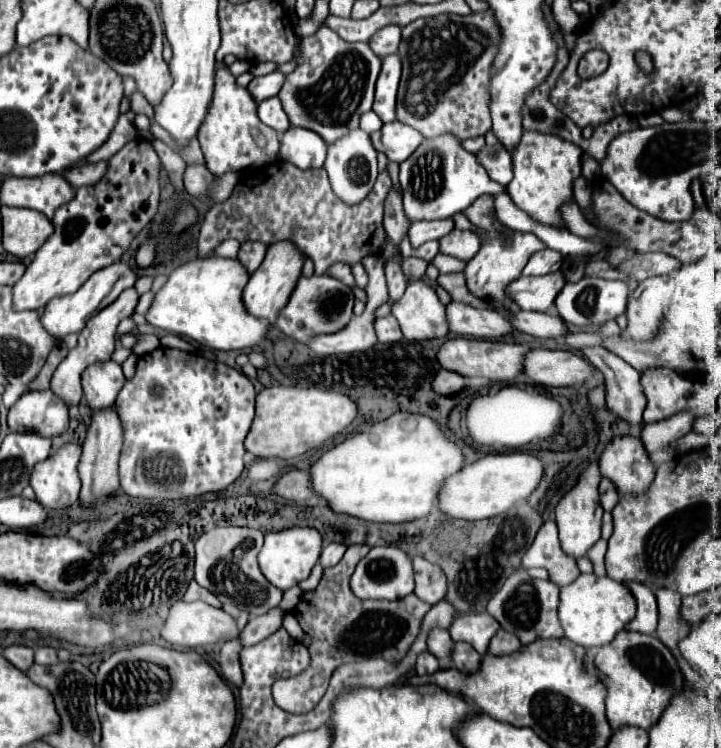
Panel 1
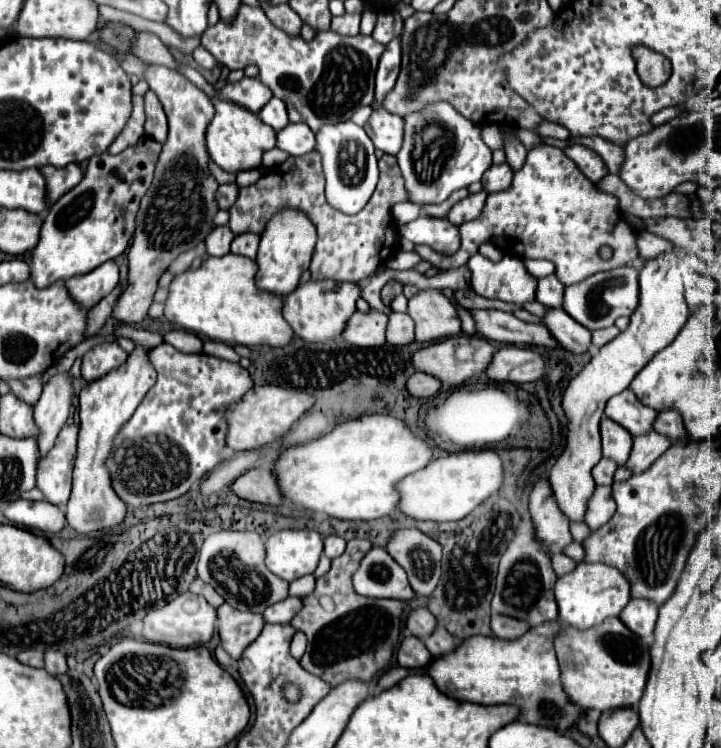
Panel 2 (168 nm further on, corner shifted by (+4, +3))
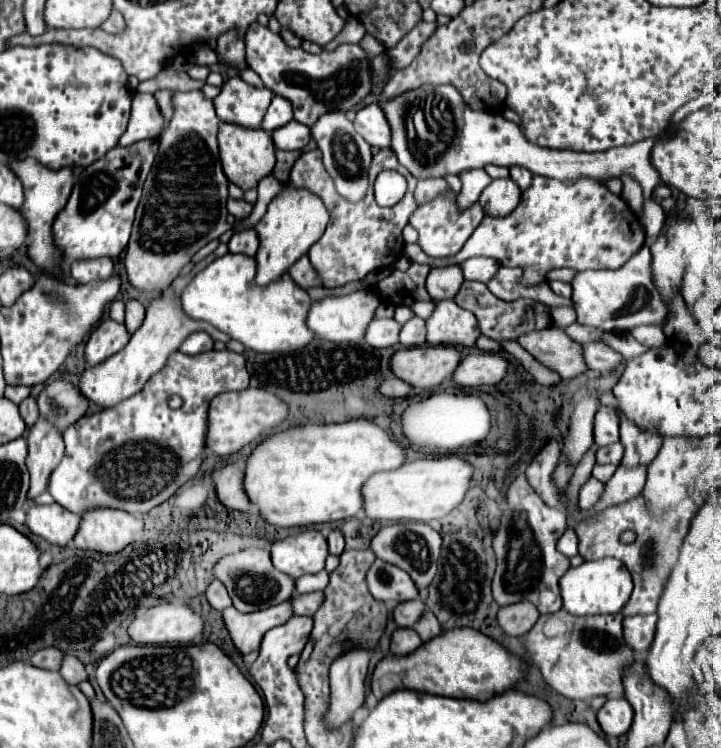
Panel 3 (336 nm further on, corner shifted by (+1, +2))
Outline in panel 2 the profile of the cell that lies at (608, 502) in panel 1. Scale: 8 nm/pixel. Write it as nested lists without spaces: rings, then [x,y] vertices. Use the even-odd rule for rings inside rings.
[[[602,458],[594,468],[592,468],[592,478],[596,484],[612,484],[612,474],[616,472],[618,464],[610,458]]]

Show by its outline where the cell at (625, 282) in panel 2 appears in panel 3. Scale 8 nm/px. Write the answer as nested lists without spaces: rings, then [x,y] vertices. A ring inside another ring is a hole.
[[[643,245],[639,253],[635,253],[621,269],[615,271],[581,271],[571,281],[573,287],[573,303],[577,311],[577,323],[597,327],[611,333],[629,331],[635,325],[661,325],[665,319],[665,305],[651,283],[651,253],[649,247]]]

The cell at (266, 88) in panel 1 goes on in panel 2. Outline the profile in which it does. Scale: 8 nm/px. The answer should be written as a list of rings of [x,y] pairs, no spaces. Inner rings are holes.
[[[180,65],[179,72],[210,98],[218,97],[222,100],[230,100],[232,104],[238,104],[238,106],[250,110],[252,114],[258,114],[260,108],[272,98],[272,92],[258,78],[242,78],[240,82],[226,84],[224,88],[215,90],[197,70],[187,65]]]

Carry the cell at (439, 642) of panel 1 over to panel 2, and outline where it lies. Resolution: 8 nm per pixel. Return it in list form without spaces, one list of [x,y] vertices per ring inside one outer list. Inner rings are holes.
[[[414,608],[408,618],[406,618],[406,628],[410,634],[418,636],[418,638],[426,638],[430,636],[432,628],[436,626],[436,620],[432,616],[432,612],[428,608]]]

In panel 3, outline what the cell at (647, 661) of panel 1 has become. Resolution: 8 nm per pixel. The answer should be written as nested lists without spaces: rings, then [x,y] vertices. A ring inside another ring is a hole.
[[[559,609],[553,615],[539,617],[525,637],[525,649],[543,673],[545,681],[563,697],[577,701],[589,701],[593,697],[623,697],[623,679],[635,663],[635,651],[625,643],[621,621],[621,613],[575,617],[565,609]]]

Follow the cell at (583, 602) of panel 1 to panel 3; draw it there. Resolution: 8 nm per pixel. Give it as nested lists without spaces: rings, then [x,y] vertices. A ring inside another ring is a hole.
[[[599,559],[599,561],[585,561],[579,567],[571,567],[559,581],[563,609],[583,617],[583,615],[601,615],[601,613],[621,613],[625,603],[631,597],[633,581],[625,565],[617,559]]]

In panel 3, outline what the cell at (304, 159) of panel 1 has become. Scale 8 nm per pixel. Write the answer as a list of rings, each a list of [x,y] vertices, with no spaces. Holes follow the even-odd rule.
[[[289,121],[289,125],[283,125],[271,133],[275,147],[283,151],[297,151],[305,149],[311,141],[311,129],[307,125],[301,125],[297,121]]]

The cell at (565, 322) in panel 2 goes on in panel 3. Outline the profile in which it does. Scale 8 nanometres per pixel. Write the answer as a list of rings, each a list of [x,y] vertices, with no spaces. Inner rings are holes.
[[[601,341],[583,343],[583,359],[587,367],[597,373],[609,373],[611,369],[617,369],[623,361],[619,353],[615,353],[611,347],[607,347]]]

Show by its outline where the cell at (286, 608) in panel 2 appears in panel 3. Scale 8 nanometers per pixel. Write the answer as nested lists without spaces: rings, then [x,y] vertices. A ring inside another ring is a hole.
[[[307,593],[307,595],[293,595],[291,605],[293,605],[293,615],[313,615],[319,605],[323,603],[323,593]]]

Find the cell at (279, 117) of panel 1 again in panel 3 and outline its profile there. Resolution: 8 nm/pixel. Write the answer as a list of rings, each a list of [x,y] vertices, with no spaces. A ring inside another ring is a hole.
[[[275,95],[273,101],[271,101],[271,105],[269,105],[269,109],[267,109],[267,115],[265,115],[261,127],[267,133],[273,133],[275,129],[287,125],[291,119],[293,119],[293,111],[291,111],[289,101],[285,101],[285,97]]]

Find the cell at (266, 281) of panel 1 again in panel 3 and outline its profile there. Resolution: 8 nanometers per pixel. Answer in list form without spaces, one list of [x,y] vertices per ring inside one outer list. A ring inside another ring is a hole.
[[[305,189],[295,191],[283,191],[267,207],[267,213],[263,219],[255,225],[255,231],[259,233],[259,251],[255,255],[257,261],[257,275],[255,281],[259,285],[269,285],[273,281],[279,281],[299,257],[307,255],[311,245],[319,241],[325,227],[329,223],[329,213],[319,197]]]

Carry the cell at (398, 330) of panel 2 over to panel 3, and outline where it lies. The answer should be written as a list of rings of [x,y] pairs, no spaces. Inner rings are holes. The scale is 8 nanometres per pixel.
[[[419,317],[409,319],[399,333],[399,343],[405,347],[415,347],[425,343],[425,321]]]

